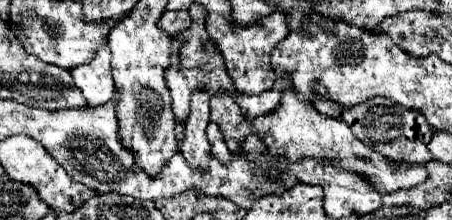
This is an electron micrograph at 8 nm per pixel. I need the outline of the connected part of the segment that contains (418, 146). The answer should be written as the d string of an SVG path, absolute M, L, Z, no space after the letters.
M373 98L371 102L359 104L355 108L343 110L339 108L335 102L331 100L315 100L315 110L319 110L319 114L329 116L329 118L343 118L353 134L365 144L371 146L375 152L395 160L395 162L413 162L413 164L425 164L429 160L433 160L431 152L427 150L427 142L431 140L431 126L427 126L427 120L415 112L415 110L403 110L403 106L387 100L387 98Z

